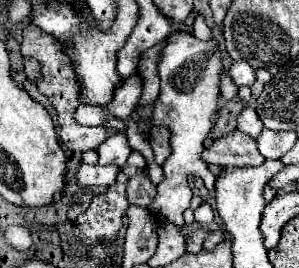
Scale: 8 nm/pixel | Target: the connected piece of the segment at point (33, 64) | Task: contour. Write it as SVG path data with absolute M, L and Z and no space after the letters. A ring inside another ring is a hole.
M24 57L22 63L24 63L24 73L26 73L28 81L36 83L38 77L40 77L40 65L38 65L38 61L32 61L32 57Z

